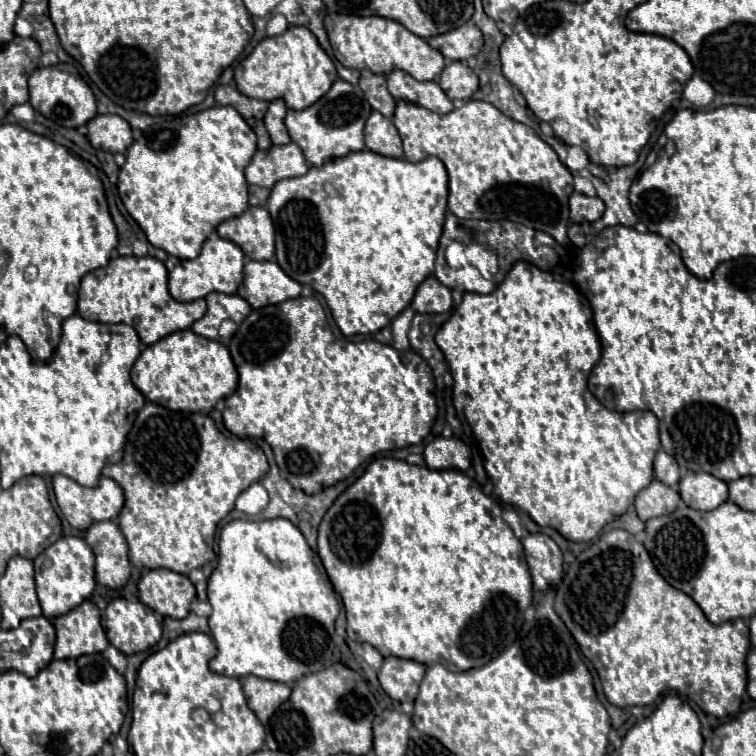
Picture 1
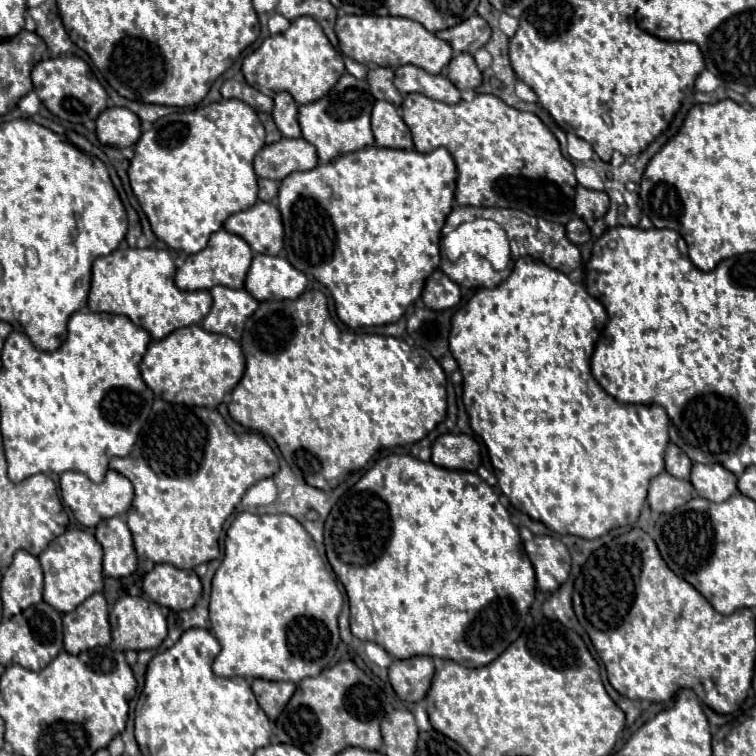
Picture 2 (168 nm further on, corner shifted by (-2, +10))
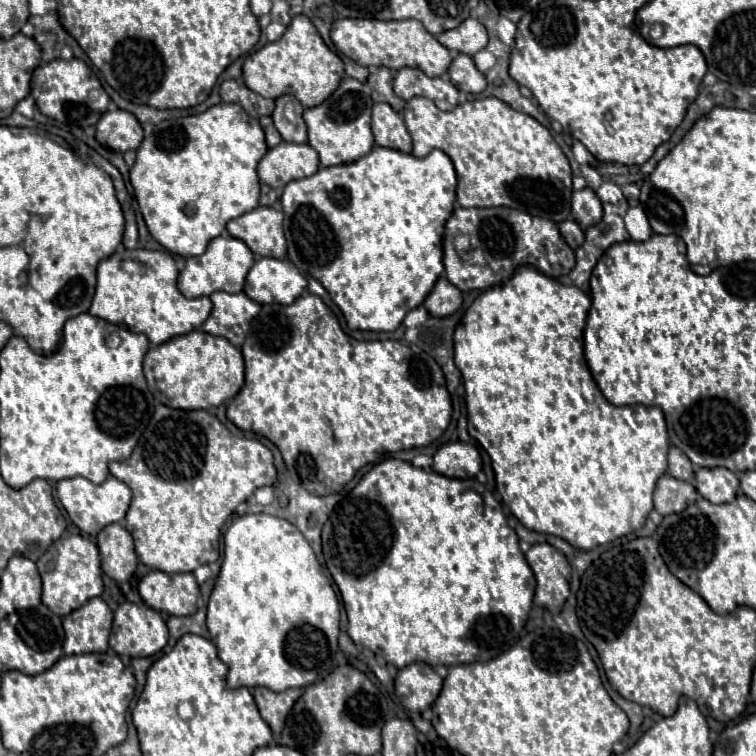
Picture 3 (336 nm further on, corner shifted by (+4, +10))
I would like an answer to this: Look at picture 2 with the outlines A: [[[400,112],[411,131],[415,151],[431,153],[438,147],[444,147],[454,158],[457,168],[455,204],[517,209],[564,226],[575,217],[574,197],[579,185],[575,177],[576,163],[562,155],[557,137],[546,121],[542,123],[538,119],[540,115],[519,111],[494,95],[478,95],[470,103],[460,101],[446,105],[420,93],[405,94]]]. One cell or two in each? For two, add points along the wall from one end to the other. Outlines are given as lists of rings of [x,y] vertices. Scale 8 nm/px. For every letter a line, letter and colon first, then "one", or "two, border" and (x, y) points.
A: one

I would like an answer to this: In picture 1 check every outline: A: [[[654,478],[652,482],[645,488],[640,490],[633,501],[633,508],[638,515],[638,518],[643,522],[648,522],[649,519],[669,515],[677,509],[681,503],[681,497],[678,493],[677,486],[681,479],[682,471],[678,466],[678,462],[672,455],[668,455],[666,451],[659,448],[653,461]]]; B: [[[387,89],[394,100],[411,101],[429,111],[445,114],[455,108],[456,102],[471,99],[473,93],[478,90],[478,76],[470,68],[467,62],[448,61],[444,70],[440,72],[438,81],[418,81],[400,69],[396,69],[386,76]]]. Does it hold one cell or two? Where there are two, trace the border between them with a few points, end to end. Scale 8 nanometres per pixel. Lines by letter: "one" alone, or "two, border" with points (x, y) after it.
A: two, border (654, 478), (665, 483), (676, 488)
B: two, border (438, 81), (439, 87), (455, 103)

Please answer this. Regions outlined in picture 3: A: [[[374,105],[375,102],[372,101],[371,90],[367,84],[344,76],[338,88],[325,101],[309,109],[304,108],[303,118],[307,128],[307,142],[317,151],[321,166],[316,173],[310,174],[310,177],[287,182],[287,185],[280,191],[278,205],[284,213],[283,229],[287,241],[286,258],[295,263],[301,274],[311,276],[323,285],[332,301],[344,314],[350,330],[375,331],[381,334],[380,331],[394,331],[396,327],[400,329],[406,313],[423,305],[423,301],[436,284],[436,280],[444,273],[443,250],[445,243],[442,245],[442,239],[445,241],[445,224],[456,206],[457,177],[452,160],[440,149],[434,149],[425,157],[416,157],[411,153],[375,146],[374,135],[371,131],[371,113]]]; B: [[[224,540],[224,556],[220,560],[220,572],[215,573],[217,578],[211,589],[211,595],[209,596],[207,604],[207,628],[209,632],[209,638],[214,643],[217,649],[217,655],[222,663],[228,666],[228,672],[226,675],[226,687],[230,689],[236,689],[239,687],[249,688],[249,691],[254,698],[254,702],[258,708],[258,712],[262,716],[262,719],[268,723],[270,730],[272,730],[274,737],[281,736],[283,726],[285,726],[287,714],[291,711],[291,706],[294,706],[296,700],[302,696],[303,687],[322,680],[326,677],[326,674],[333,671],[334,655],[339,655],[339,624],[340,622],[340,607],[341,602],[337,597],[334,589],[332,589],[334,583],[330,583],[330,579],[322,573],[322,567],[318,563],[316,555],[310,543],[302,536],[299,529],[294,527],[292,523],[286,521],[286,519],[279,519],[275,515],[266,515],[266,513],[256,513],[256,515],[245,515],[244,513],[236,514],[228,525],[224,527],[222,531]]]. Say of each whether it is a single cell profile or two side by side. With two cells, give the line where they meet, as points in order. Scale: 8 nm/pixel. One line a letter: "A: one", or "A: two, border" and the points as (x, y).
A: two, border (375, 146), (350, 162), (321, 166)
B: two, border (249, 688), (257, 685), (276, 691), (289, 687), (302, 688)

